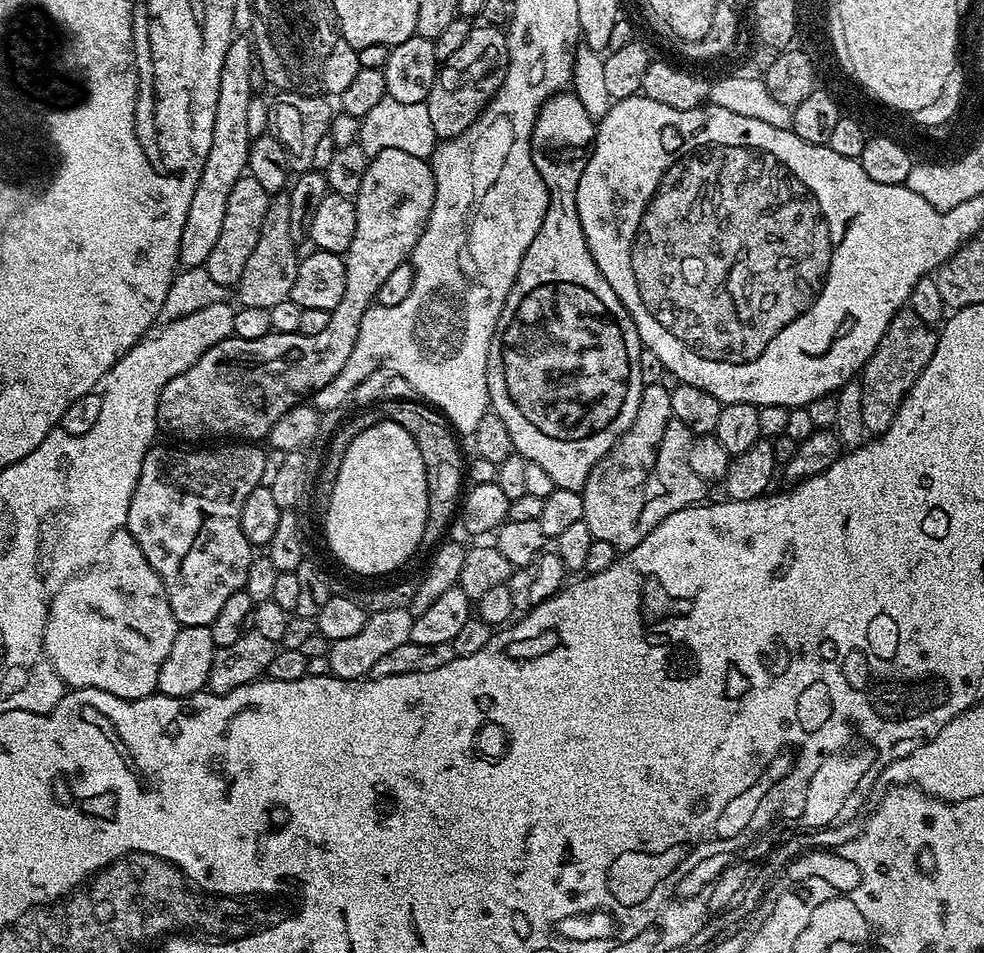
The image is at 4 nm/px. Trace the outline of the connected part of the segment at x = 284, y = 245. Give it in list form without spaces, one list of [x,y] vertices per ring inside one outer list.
[[[287,191],[275,193],[269,199],[266,218],[262,218],[262,230],[254,252],[242,269],[242,278],[234,285],[234,293],[243,306],[273,308],[278,302],[289,299],[294,288],[294,278],[298,278],[300,259],[297,256],[297,241],[290,238],[290,198]]]

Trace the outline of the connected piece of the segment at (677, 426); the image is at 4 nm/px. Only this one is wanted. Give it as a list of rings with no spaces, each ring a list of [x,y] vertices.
[[[646,384],[638,402],[634,422],[618,438],[618,442],[590,470],[582,495],[584,518],[592,539],[610,542],[617,553],[628,552],[662,518],[670,518],[683,508],[705,499],[706,481],[690,470],[688,446],[690,433],[674,415],[670,392],[661,384]]]

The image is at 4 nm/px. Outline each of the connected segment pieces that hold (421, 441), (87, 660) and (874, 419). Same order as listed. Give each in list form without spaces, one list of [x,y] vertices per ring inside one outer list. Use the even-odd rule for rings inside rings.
[[[414,398],[383,401],[378,410],[381,410],[380,414],[383,419],[397,421],[410,433],[422,456],[427,488],[427,514],[423,532],[446,534],[449,531],[450,522],[455,521],[459,511],[462,482],[464,483],[466,476],[466,462],[462,460],[457,433],[442,412]]]
[[[121,530],[108,539],[103,562],[73,576],[52,597],[44,652],[69,689],[106,690],[118,698],[137,700],[156,692],[158,670],[170,654],[177,627],[162,578],[146,562],[138,542]]]
[[[911,310],[896,313],[882,342],[878,342],[874,354],[865,362],[864,371],[858,380],[862,390],[862,422],[865,433],[885,432],[890,422],[894,422],[894,414],[898,414],[898,406],[902,406],[910,386],[914,386],[918,374],[926,370],[926,362],[930,362],[934,354],[937,339],[937,329],[922,322],[918,314]]]

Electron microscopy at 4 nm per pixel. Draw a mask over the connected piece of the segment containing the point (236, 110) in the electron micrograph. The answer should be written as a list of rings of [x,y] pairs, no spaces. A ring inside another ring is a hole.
[[[244,34],[233,35],[226,50],[226,58],[222,58],[222,74],[218,78],[218,102],[214,106],[214,138],[210,138],[210,154],[206,154],[206,166],[202,166],[202,178],[198,178],[198,187],[194,189],[194,198],[186,214],[186,226],[182,226],[182,242],[178,242],[180,264],[184,268],[203,268],[206,258],[210,258],[210,250],[214,250],[218,233],[222,230],[222,217],[226,214],[226,201],[230,190],[234,188],[234,182],[238,182],[238,178],[245,175],[250,143],[246,130],[246,113],[254,95],[252,72],[254,76],[253,41]]]

